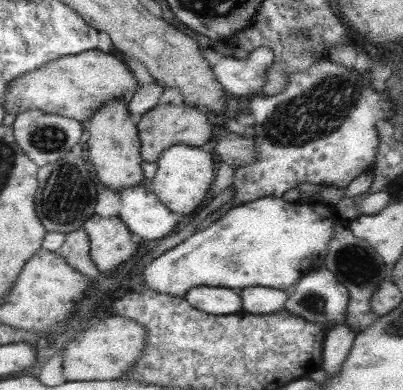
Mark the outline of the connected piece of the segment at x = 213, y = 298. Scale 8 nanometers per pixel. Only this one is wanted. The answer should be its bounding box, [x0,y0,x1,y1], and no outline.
[183,286,242,316]

